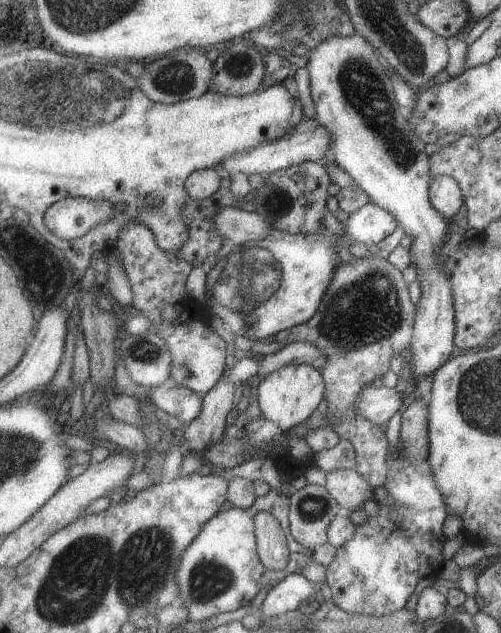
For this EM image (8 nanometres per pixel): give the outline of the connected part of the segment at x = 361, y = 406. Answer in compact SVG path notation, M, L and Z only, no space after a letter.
M369 384L361 391L355 403L355 413L380 426L388 423L403 406L405 398L406 395L397 392L395 388Z

